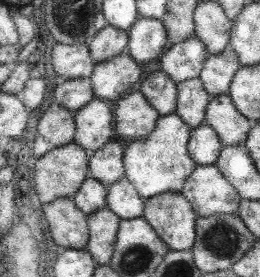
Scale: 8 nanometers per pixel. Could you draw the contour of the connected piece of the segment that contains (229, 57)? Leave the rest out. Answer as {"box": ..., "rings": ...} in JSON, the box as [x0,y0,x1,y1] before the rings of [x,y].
{"box":[199,47,242,97],"rings":[[[228,47],[219,55],[209,55],[199,79],[212,97],[227,95],[234,76],[242,67],[238,54]]]}

